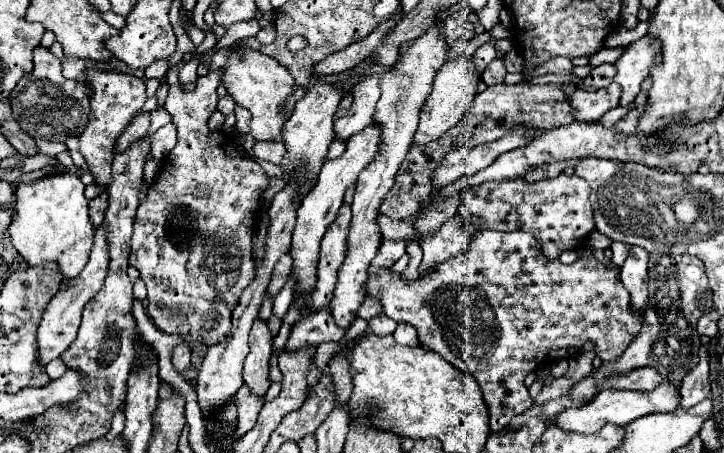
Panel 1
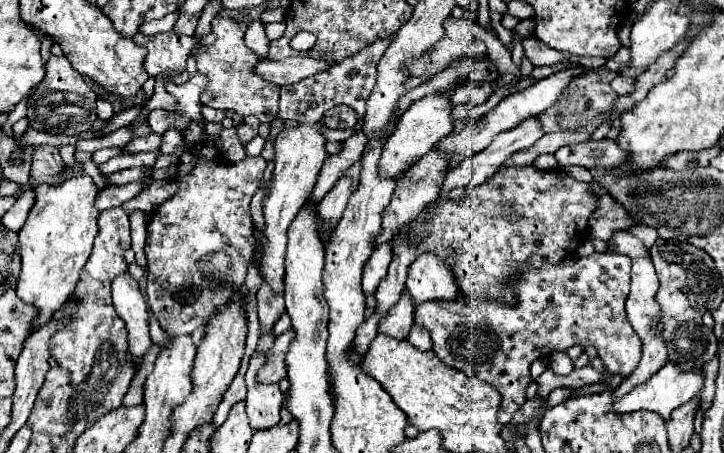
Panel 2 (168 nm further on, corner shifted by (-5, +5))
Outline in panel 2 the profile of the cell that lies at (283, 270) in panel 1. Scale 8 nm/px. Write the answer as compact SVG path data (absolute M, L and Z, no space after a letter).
M267 283L261 285L257 293L257 307L259 307L259 325L261 325L261 335L269 333L277 319L285 313L285 303L283 295L275 295Z

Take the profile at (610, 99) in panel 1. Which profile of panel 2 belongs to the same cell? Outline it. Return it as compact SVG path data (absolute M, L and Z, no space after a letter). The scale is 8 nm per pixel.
M617 75L613 81L611 81L611 87L617 95L629 95L635 91L635 79L633 77L621 77Z

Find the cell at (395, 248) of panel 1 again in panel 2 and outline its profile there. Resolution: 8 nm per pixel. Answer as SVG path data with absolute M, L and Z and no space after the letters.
M383 243L379 245L373 255L369 257L369 261L365 263L365 271L363 271L363 293L365 295L371 295L375 293L377 285L381 283L381 279L387 275L387 267L391 263L391 245L389 243Z

